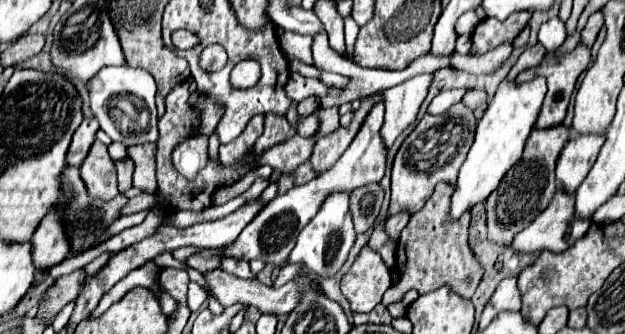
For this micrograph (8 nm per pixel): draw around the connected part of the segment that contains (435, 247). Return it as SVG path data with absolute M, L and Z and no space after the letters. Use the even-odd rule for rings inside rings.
M438 184L434 194L426 200L424 208L414 212L410 224L402 230L402 236L398 240L398 250L396 250L396 268L400 280L396 286L392 286L386 292L382 304L388 306L390 302L398 302L402 294L408 292L410 288L416 288L420 294L428 294L442 286L450 286L458 296L472 298L482 278L482 266L478 264L472 250L468 248L470 214L464 214L460 220L448 218L452 190L454 186L450 184Z

